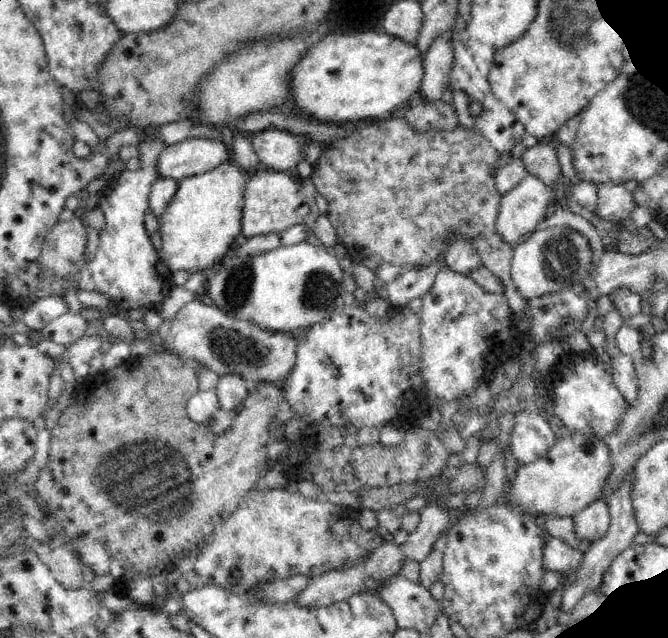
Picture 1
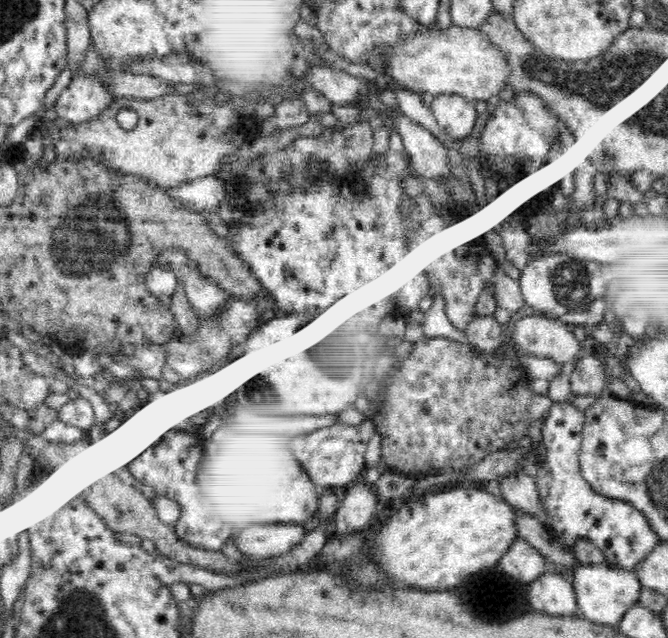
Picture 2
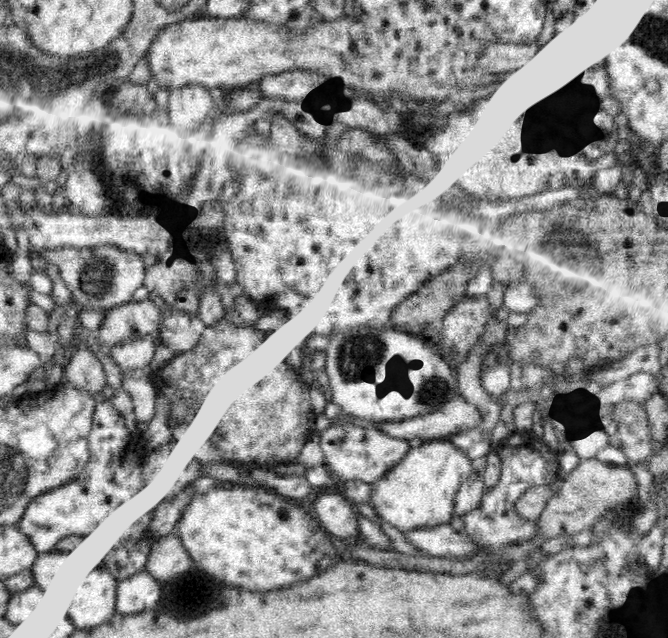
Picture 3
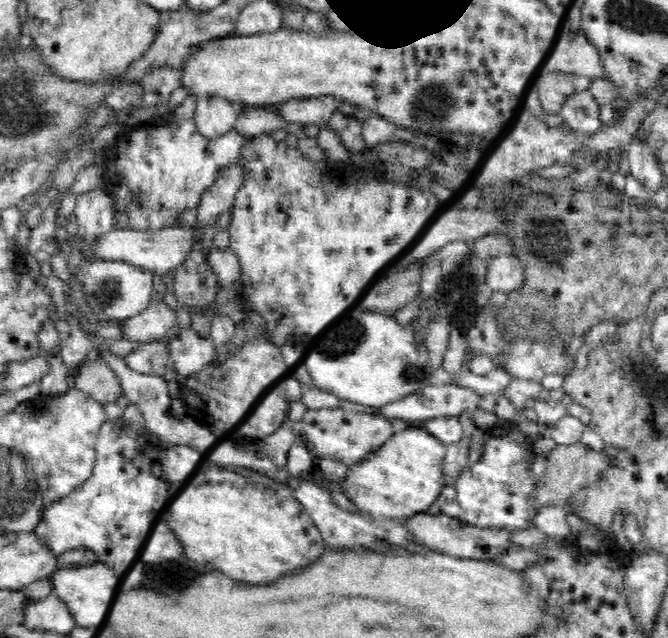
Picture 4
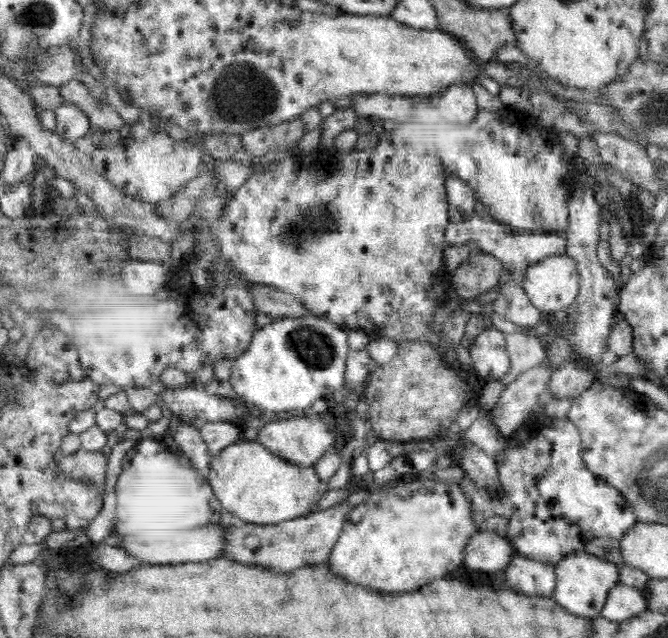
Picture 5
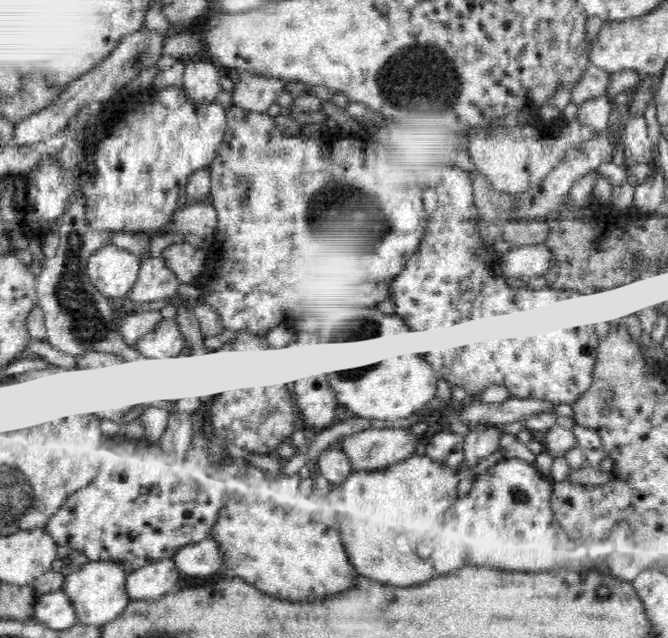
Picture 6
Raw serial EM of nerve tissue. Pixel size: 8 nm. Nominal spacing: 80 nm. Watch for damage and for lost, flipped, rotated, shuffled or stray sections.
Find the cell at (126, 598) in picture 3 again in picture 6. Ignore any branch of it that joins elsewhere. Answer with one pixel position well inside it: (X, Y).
(153, 581)

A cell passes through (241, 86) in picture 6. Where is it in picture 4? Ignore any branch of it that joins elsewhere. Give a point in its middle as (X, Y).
(317, 111)

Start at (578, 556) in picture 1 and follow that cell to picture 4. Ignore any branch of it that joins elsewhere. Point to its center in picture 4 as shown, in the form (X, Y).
(262, 17)

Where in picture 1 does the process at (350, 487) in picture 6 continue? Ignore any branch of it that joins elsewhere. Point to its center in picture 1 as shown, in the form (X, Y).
(202, 222)

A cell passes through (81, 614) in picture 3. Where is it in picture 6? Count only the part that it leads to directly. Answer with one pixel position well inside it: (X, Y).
(99, 590)

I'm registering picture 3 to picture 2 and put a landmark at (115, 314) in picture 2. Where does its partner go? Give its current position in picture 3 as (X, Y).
(557, 339)

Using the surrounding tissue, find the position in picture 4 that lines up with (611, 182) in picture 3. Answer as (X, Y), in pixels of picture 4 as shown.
(590, 161)

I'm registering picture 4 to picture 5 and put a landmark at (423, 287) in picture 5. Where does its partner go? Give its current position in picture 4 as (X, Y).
(254, 294)

